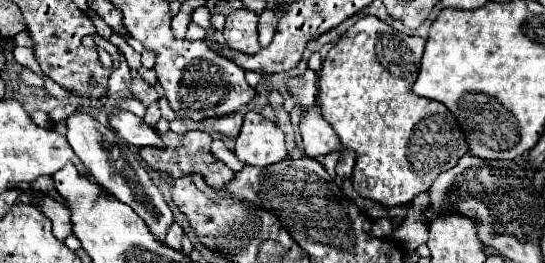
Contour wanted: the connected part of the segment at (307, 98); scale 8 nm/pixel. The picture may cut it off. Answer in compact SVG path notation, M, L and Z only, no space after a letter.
M307 69L303 73L303 77L299 79L289 79L287 81L287 89L295 95L297 103L301 103L303 111L305 107L311 107L315 103L315 95L317 95L317 73Z

